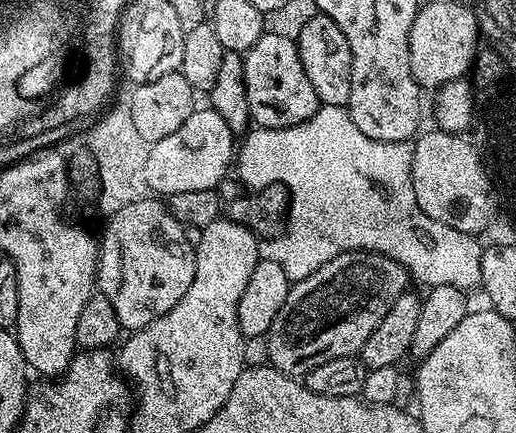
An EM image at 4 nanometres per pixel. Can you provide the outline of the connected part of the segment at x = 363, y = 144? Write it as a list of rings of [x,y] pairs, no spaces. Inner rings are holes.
[[[320,105],[318,112],[309,120],[301,124],[293,124],[289,128],[251,128],[242,135],[237,146],[237,166],[239,162],[239,178],[247,186],[252,186],[255,192],[263,190],[267,185],[284,185],[290,194],[290,210],[287,213],[286,225],[282,233],[275,237],[264,237],[259,244],[259,256],[262,260],[273,260],[285,272],[285,276],[294,284],[300,282],[305,276],[313,276],[319,266],[324,266],[329,260],[333,260],[338,254],[344,254],[350,250],[371,250],[375,254],[384,254],[393,260],[397,260],[407,269],[408,275],[419,282],[424,282],[424,287],[430,288],[449,284],[453,288],[464,292],[471,292],[471,289],[478,287],[481,283],[481,256],[484,247],[479,246],[480,239],[473,234],[457,232],[457,228],[449,228],[449,224],[441,224],[441,220],[433,220],[433,216],[425,216],[417,204],[417,196],[413,196],[413,180],[411,179],[411,165],[413,164],[413,146],[411,142],[382,142],[373,140],[353,124],[349,112],[341,106]]]

